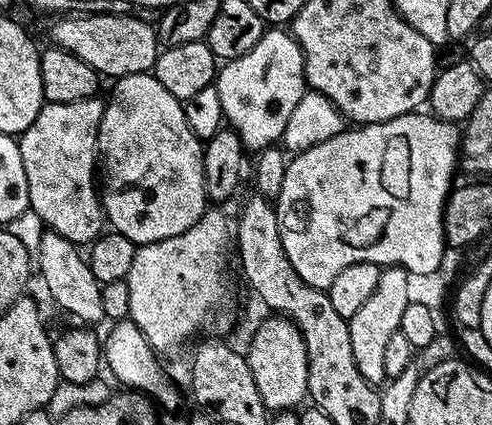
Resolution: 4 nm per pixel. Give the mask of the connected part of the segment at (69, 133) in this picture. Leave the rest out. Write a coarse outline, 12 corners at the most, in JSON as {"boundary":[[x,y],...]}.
{"boundary":[[104,98],[44,104],[18,134],[25,201],[78,247],[105,232]]}

